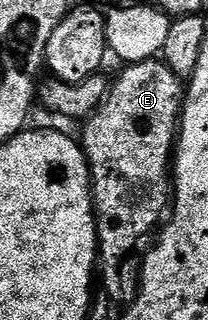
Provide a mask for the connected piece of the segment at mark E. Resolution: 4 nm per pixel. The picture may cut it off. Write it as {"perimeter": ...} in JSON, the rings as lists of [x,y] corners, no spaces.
{"perimeter":[[[153,59],[150,61],[139,61],[133,65],[125,64],[124,69],[117,75],[116,81],[111,82],[108,96],[96,108],[95,113],[83,122],[84,137],[82,136],[82,148],[88,157],[88,168],[92,171],[92,204],[96,214],[96,248],[98,250],[98,277],[104,280],[103,292],[107,294],[113,302],[119,303],[124,297],[124,285],[133,284],[137,276],[137,266],[132,266],[128,262],[128,253],[132,253],[148,236],[151,238],[157,232],[158,226],[165,220],[166,214],[170,209],[170,202],[174,196],[174,150],[176,148],[176,138],[180,128],[180,114],[184,107],[184,98],[186,96],[185,82],[162,59]]]}

